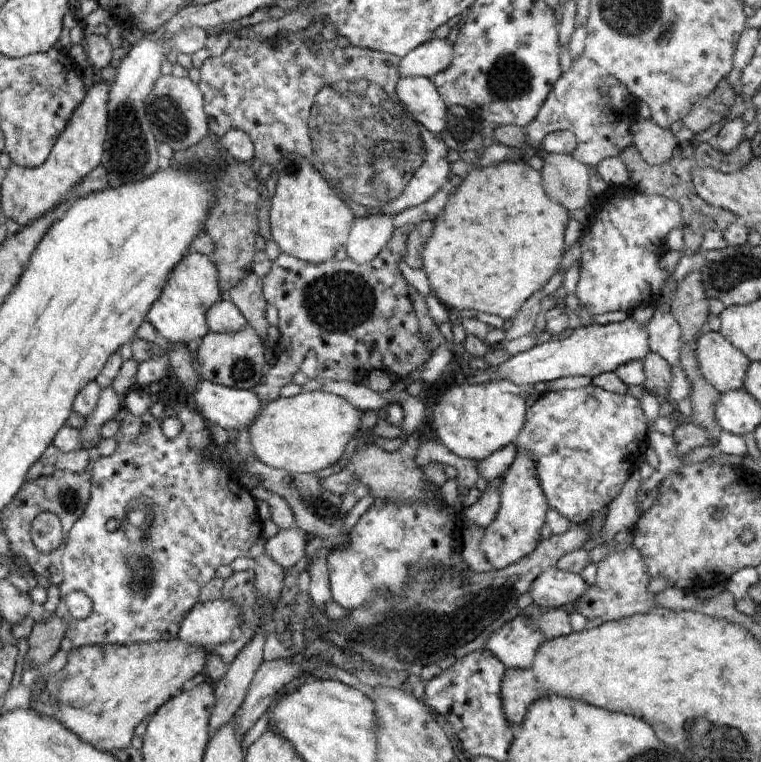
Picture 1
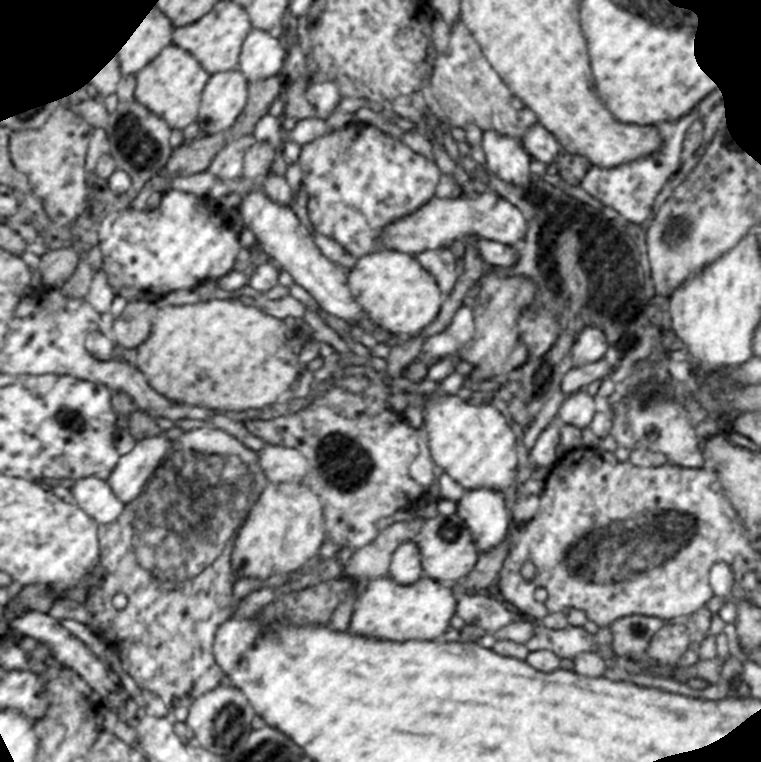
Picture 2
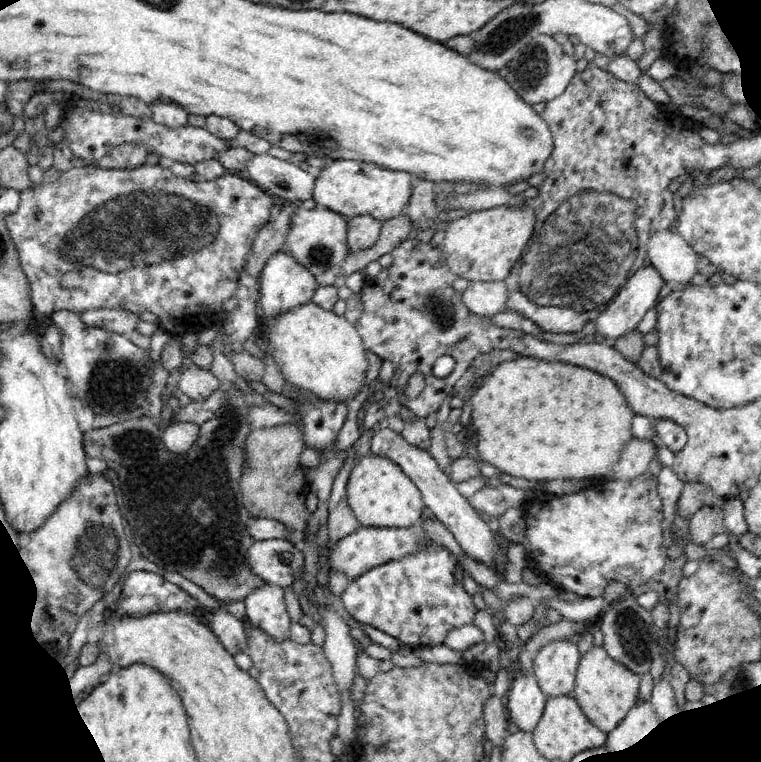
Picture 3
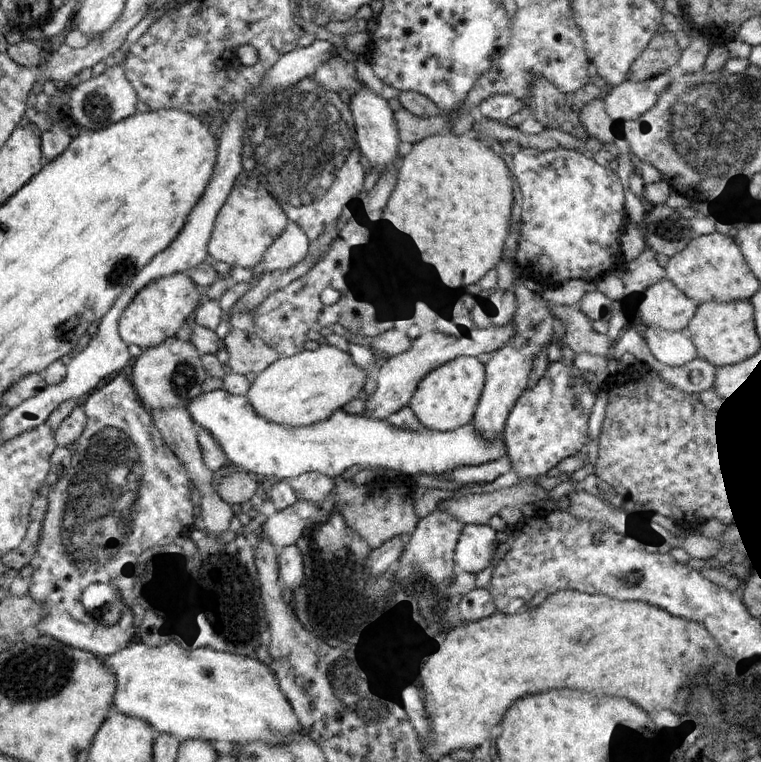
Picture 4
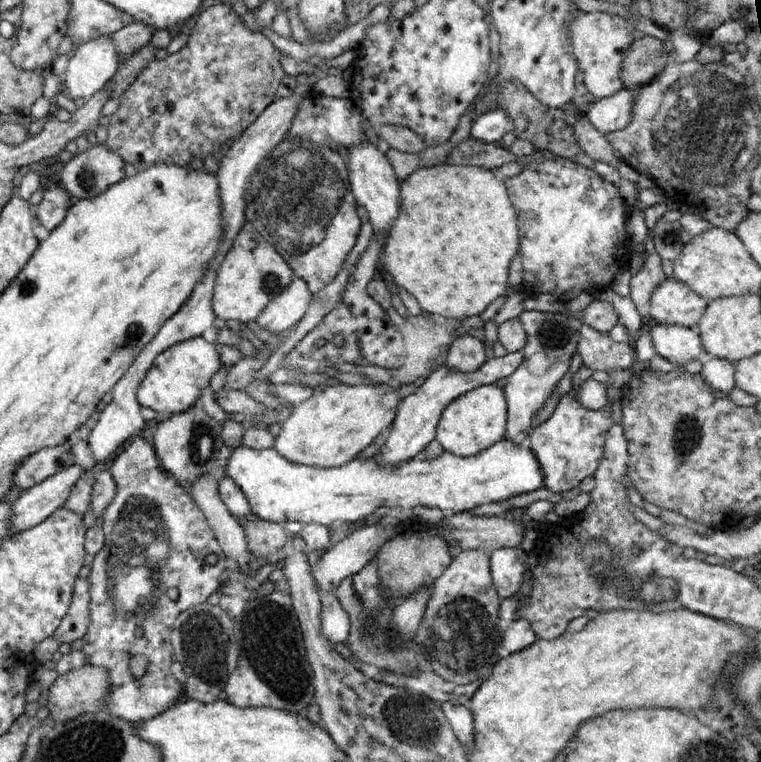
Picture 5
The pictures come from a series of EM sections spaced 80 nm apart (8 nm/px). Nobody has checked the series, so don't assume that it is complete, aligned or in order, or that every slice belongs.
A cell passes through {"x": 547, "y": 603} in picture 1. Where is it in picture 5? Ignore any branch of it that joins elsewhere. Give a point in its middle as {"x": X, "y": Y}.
{"x": 507, "y": 567}

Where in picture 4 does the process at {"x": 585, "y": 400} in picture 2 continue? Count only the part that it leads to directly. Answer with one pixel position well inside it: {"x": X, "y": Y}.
{"x": 285, "y": 527}

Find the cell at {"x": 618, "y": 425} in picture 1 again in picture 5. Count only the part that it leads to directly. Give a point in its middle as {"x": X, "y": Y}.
{"x": 570, "y": 446}

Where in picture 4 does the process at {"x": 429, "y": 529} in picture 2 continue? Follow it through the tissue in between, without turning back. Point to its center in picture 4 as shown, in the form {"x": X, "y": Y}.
{"x": 170, "y": 375}

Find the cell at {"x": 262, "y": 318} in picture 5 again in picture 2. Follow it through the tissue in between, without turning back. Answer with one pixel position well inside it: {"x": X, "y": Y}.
{"x": 280, "y": 462}

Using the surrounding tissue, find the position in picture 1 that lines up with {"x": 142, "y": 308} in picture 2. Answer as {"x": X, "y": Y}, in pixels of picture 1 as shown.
{"x": 579, "y": 201}

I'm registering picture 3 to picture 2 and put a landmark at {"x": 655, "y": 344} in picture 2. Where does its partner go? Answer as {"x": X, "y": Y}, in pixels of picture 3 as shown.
{"x": 108, "y": 442}

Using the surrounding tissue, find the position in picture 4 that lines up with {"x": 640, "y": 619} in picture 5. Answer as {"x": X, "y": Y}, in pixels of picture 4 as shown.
{"x": 594, "y": 609}

